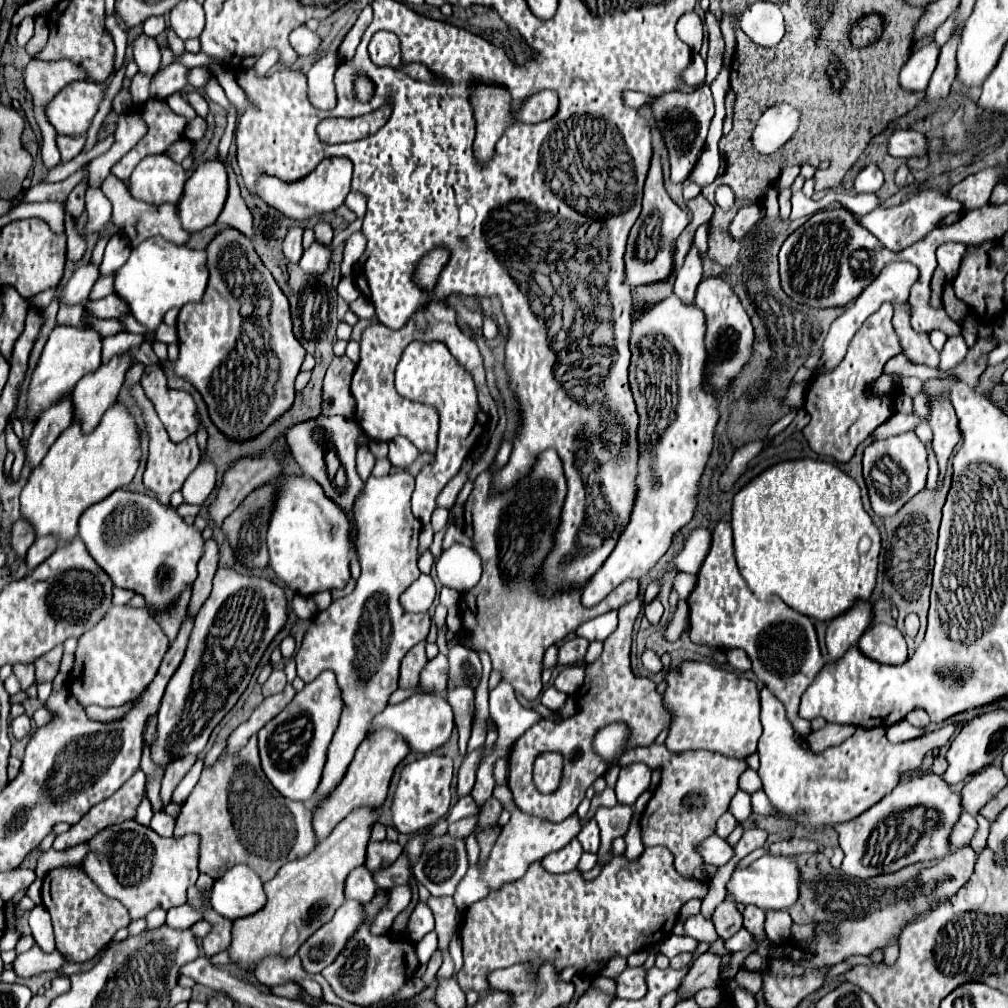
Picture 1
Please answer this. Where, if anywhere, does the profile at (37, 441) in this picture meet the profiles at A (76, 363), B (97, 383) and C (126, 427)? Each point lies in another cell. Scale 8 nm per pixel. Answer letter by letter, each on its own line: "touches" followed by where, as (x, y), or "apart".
A: touches (50, 407)
B: touches (71, 408)
C: touches (52, 444)

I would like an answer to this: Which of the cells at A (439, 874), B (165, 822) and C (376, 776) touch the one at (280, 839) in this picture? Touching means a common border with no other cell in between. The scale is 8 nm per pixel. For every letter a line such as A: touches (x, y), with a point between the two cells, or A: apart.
A: apart
B: touches (174, 826)
C: touches (312, 825)

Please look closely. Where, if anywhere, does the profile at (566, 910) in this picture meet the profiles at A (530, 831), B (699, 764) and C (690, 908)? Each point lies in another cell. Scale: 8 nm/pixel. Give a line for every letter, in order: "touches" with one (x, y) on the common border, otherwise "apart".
A: touches (502, 884)
B: touches (674, 864)
C: touches (683, 905)

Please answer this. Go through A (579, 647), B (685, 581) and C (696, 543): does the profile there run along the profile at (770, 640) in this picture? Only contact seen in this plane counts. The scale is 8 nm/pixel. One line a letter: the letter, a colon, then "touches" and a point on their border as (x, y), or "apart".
A: apart
B: touches (694, 587)
C: touches (707, 553)

